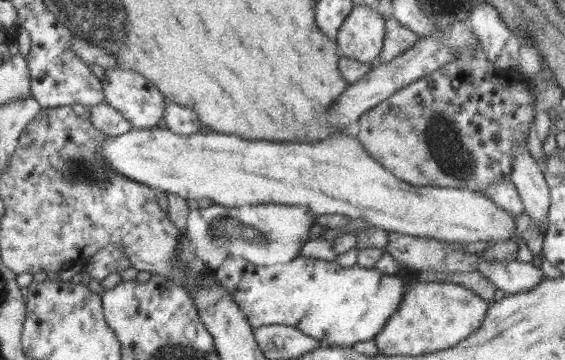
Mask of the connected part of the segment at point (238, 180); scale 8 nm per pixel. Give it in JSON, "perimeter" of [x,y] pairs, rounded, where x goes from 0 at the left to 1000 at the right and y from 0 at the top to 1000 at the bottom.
{"perimeter":[[[281,353],[262,361],[232,358],[212,378],[188,383],[188,394],[177,406],[177,436],[205,472],[205,481],[241,508],[329,553],[349,558],[354,550],[368,550],[381,569],[398,575],[478,564],[531,569],[559,603],[568,594],[611,594],[623,608],[641,606],[657,628],[687,644],[811,678],[864,672],[867,681],[899,672],[913,642],[910,614],[917,600],[874,567],[873,556],[855,539],[827,525],[719,511],[699,494],[681,461],[660,444],[632,383],[612,378],[611,367],[591,369],[591,378],[559,400],[506,400],[471,389],[432,389],[416,372],[350,367],[326,381]]]}

